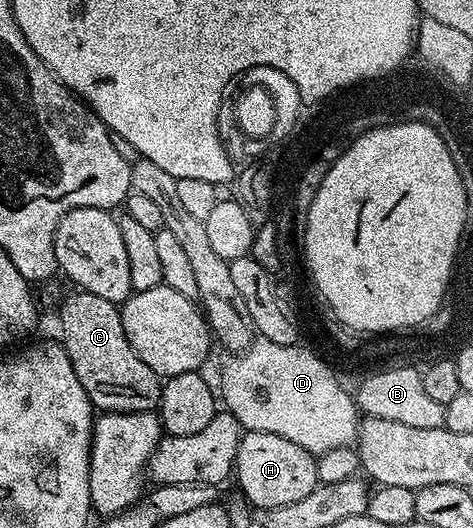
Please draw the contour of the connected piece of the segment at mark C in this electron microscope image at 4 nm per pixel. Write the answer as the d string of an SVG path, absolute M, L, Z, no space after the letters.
M73 291L61 305L57 321L61 324L59 343L75 367L75 379L83 383L94 410L106 413L152 413L160 406L162 378L157 376L127 343L118 305L100 295Z

